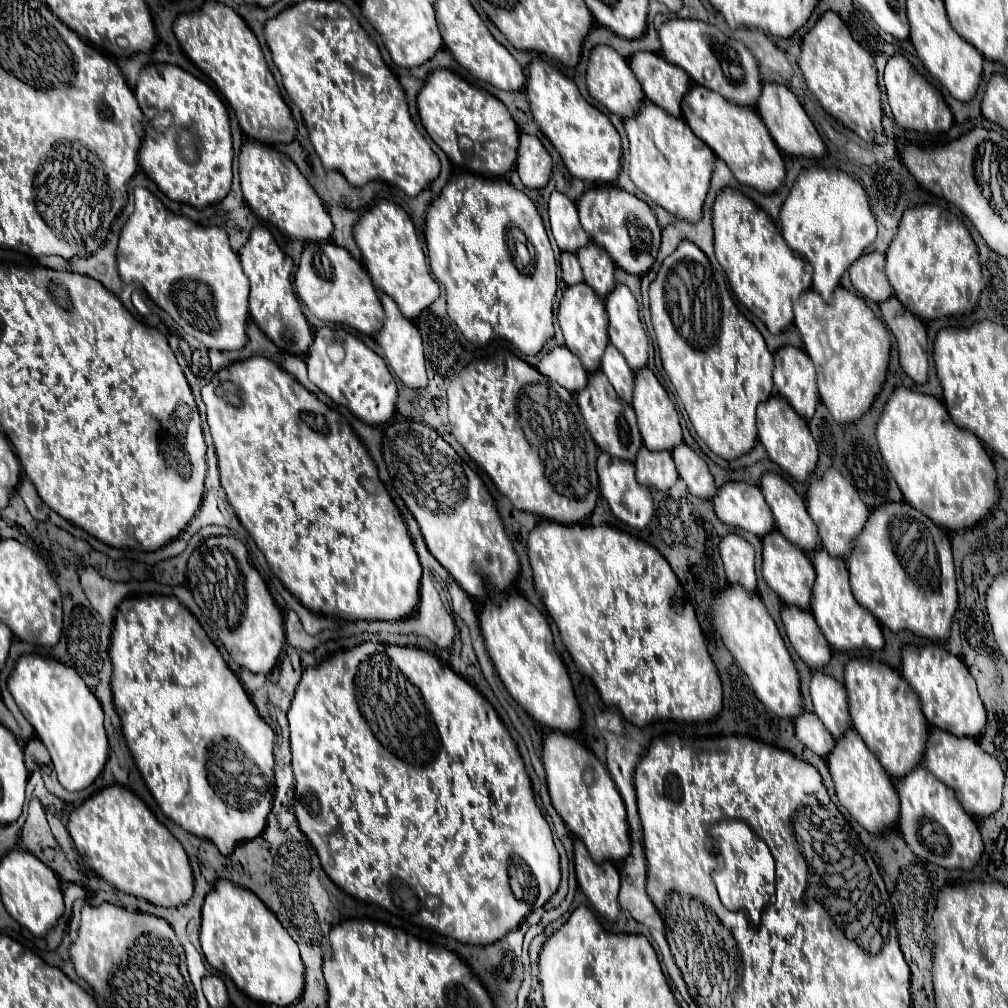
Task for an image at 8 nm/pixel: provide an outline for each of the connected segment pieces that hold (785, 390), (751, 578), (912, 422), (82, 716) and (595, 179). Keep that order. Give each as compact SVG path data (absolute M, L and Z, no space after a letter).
M786 345L774 353L774 385L802 419L812 419L818 405L816 369L802 349Z
M728 533L720 541L720 555L730 585L744 587L750 595L756 593L754 547L736 533Z
M906 387L894 389L888 403L884 405L884 411L876 425L876 441L878 449L894 475L894 481L898 483L904 499L918 511L922 511L934 525L946 529L946 531L962 531L970 529L976 523L980 523L986 515L990 515L1000 499L1000 489L996 485L996 469L986 453L984 445L974 437L970 431L958 429L942 405L940 399L914 393Z
M22 655L8 679L8 689L22 715L48 747L60 785L68 791L82 791L92 785L108 759L108 739L104 733L104 711L82 677L60 661Z
M536 59L528 67L526 95L530 99L534 121L560 153L570 175L590 183L614 183L618 179L622 157L620 135L610 119L580 95L572 79L554 69L550 63Z

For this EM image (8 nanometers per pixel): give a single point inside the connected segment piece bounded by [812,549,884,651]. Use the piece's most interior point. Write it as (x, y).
(846, 626)

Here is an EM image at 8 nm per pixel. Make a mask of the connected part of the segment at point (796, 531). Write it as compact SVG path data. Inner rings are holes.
M766 473L760 481L766 503L770 505L776 521L776 529L798 549L810 553L818 549L818 527L806 513L804 499L776 473Z

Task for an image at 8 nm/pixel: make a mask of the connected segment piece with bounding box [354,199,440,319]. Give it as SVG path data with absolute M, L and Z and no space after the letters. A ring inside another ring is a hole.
M386 199L378 201L356 223L354 237L362 251L364 265L374 287L390 295L406 319L416 319L420 311L424 311L438 299L440 287L430 275L430 267L426 265L414 223L400 205Z

